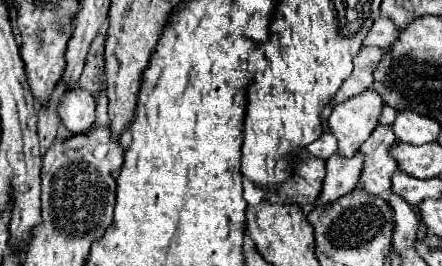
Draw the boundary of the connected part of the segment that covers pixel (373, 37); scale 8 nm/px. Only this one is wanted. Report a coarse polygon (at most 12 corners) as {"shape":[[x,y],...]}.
{"shape":[[378,17],[364,39],[364,47],[380,49],[394,43],[398,29]]}

